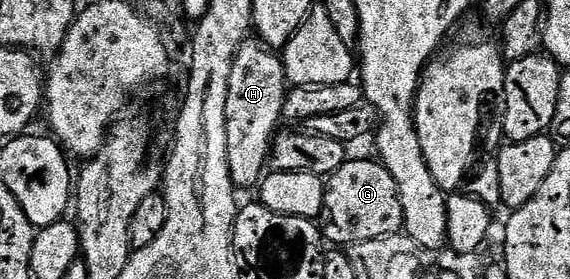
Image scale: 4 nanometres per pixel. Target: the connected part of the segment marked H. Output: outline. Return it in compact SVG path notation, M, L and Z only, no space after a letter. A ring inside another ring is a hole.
M262 40L244 42L233 60L233 72L229 76L229 96L225 104L225 132L229 144L231 179L240 191L247 190L250 186L251 189L258 187L265 177L265 171L269 166L271 147L281 126L279 121L284 121L285 118L283 105L289 89L287 78L289 78L289 71L284 59L277 53L276 47L266 46Z

